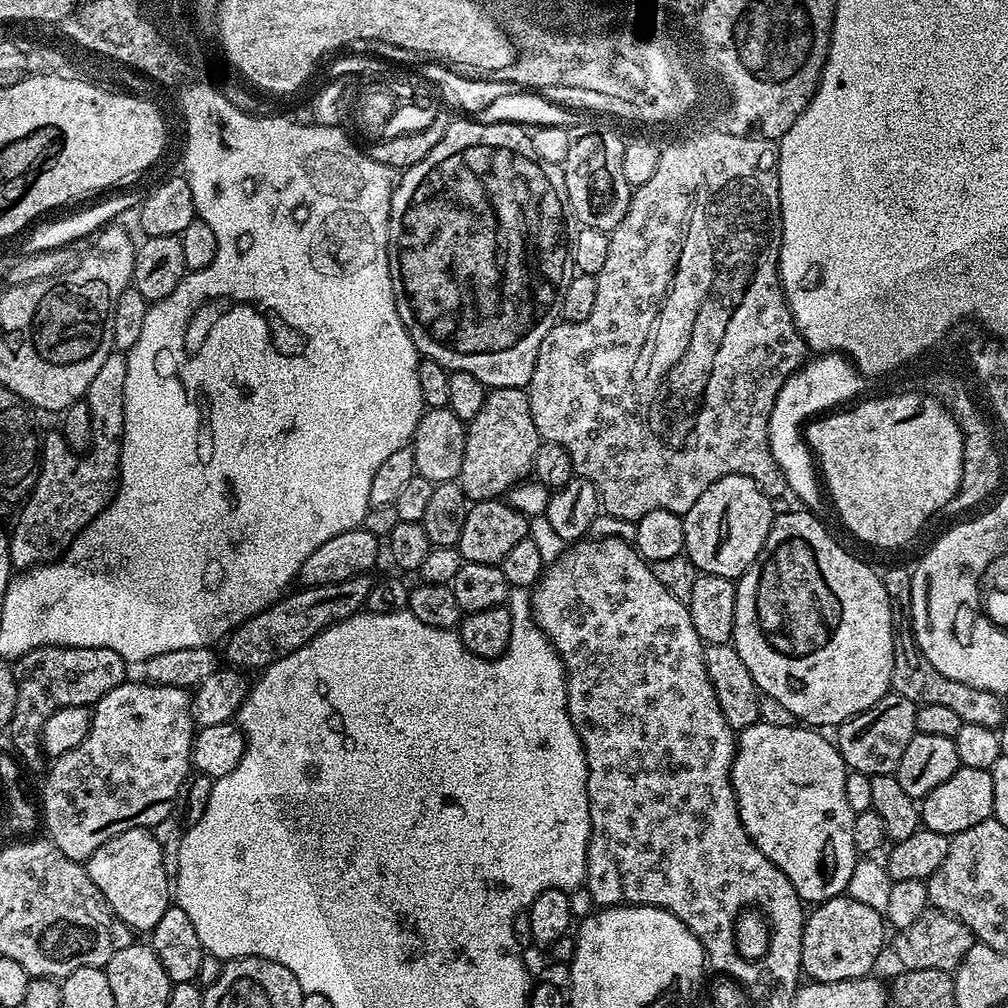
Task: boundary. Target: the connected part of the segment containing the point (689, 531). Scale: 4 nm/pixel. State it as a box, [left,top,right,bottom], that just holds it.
[683,476,774,580]

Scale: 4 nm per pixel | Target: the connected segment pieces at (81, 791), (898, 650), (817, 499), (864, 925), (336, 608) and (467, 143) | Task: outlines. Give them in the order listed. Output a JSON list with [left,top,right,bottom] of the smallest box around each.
[[42,682,194,862],[891,631,1006,729],[768,353,870,512],[802,894,885,984],[222,575,373,670],[388,118,570,389]]

